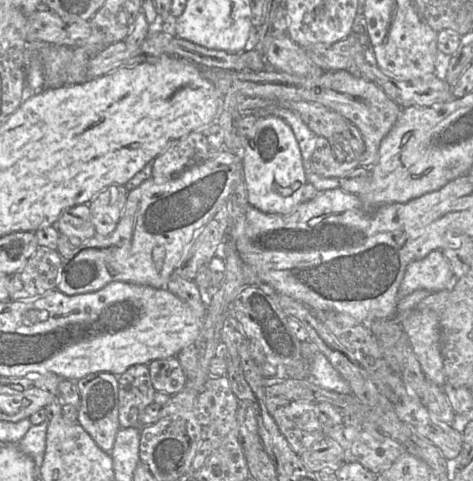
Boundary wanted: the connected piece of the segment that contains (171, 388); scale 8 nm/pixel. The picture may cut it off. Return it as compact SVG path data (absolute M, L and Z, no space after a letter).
M177 356L152 360L148 368L156 391L172 396L180 392L187 382L187 376Z

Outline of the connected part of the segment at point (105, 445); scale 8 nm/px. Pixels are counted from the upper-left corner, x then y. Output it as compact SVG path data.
M109 372L91 373L77 380L76 385L80 395L77 421L100 449L110 453L115 443L116 434L121 429L117 377Z

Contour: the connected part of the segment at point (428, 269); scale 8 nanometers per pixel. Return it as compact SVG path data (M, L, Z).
M432 250L425 258L411 262L400 284L399 298L410 295L416 290L431 293L450 289L454 273L443 251Z

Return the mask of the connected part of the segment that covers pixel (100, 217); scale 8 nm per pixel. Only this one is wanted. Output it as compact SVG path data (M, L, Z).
M110 185L94 195L88 203L96 234L110 235L117 227L124 211L129 191L124 185Z

